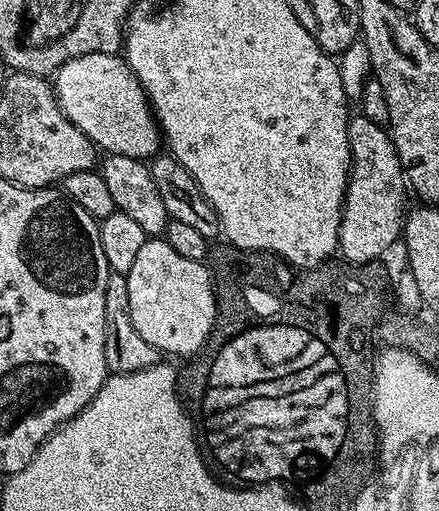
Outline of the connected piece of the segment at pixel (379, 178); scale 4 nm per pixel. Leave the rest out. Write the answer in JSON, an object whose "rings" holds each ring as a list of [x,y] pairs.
{"rings":[[[356,114],[348,121],[348,141],[352,155],[352,169],[348,172],[348,185],[344,195],[344,209],[340,215],[340,229],[338,230],[338,252],[349,264],[369,264],[372,260],[380,260],[383,252],[392,243],[401,239],[404,231],[404,217],[406,207],[404,203],[410,197],[406,187],[404,171],[398,158],[398,150],[394,150],[392,135],[387,127],[370,122],[370,119]]]}

